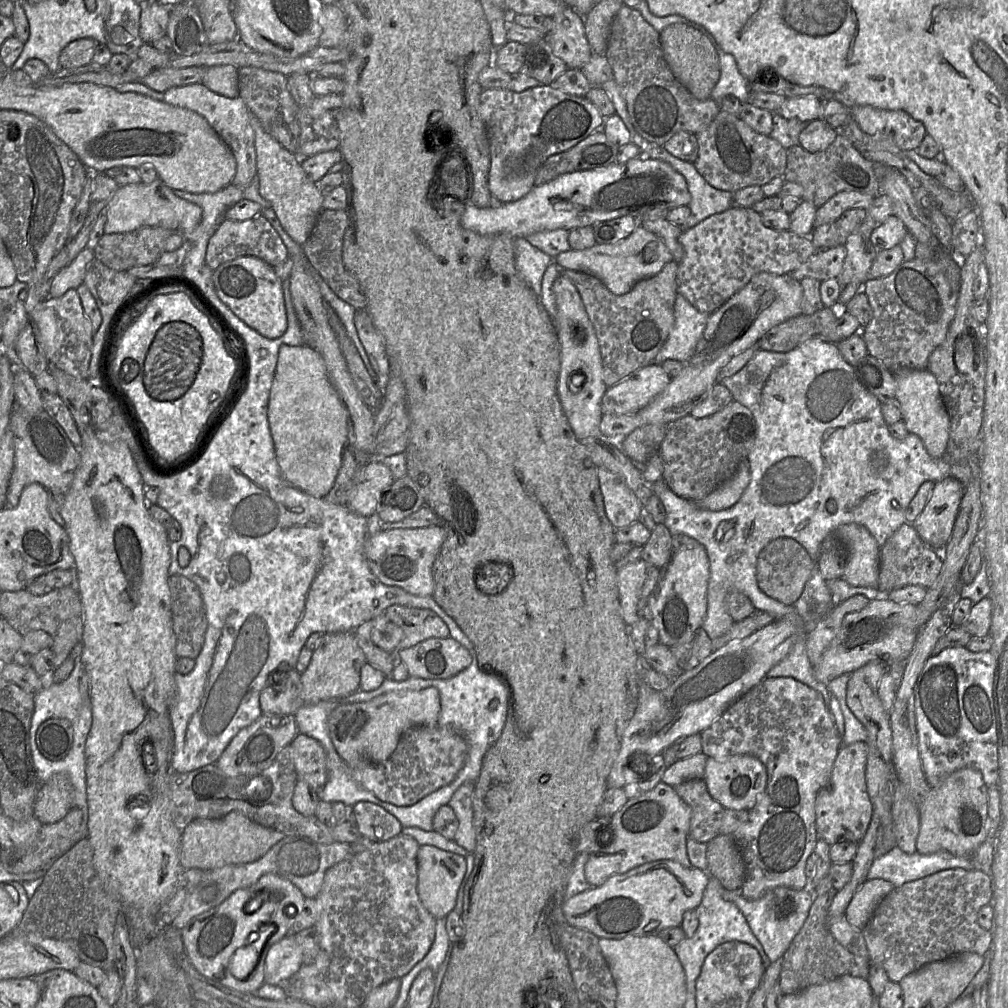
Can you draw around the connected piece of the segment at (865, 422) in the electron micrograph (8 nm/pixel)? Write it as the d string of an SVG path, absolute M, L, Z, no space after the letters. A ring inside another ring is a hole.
M810 339L788 352L773 352L758 349L743 368L741 368L734 375L723 378L719 383L729 389L733 396L733 400L741 403L752 412L756 421L755 441L747 456L750 467L750 482L744 490L742 496L730 508L720 511L710 511L700 508L694 501L676 495L667 486L663 478L658 479L651 485L653 493L659 497L665 507L666 518L663 525L668 528L671 535L685 534L697 540L706 549L709 558L709 582L707 589L707 613L701 628L707 633L711 641L713 641L727 633L732 627L734 621L726 612L724 605L726 593L730 588L736 588L745 594L751 600L756 610L766 611L771 614L774 619L784 618L786 615L795 611L803 618L805 623L815 624L818 622L818 620L827 615L836 605L836 602L834 601L831 592L826 585L826 580L821 576L821 574L817 572L815 568L812 571L812 574L808 579L801 596L794 603L794 605L788 606L782 604L781 602L764 594L758 587L756 580L756 565L760 551L768 543L770 543L770 541L778 537L789 537L796 540L801 546L803 546L813 561L816 561L820 552L822 551L822 542L831 536L838 527L848 523L857 523L866 527L876 539L878 545L882 547L886 540L889 539L903 523L906 522L906 509L909 506L911 500L914 498L921 484L925 481L938 482L946 477L952 476L952 466L944 458L934 458L930 456L926 451L922 440L916 434L908 433L908 435L902 440L895 439L891 435L889 427L885 422L882 414L882 404L875 395L870 393L861 384L856 376L854 367L844 359L837 347L837 343L824 342L820 339ZM722 521L729 521L733 523L734 526L734 535L728 541L719 541L715 538L716 528Z

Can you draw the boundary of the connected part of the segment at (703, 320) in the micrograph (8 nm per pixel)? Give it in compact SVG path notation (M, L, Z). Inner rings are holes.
M677 294L674 316L673 328L652 364L662 364L667 359L683 364L688 361L702 337L710 314L699 312L682 295Z

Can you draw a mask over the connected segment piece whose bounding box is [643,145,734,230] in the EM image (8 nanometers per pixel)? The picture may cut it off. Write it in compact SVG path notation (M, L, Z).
M649 145L643 149L643 156L668 163L686 180L691 201L688 204L690 216L681 227L686 230L694 227L706 218L729 209L733 204L733 193L712 187L698 173L693 163L681 160L662 146Z

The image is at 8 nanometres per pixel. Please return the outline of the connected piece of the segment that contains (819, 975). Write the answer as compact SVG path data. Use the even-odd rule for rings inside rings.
M836 890L816 896L808 916L792 940L782 960L778 985L783 995L794 994L808 987L820 985L843 975L866 979L869 975L870 960L857 956L844 948L827 928L827 913Z

